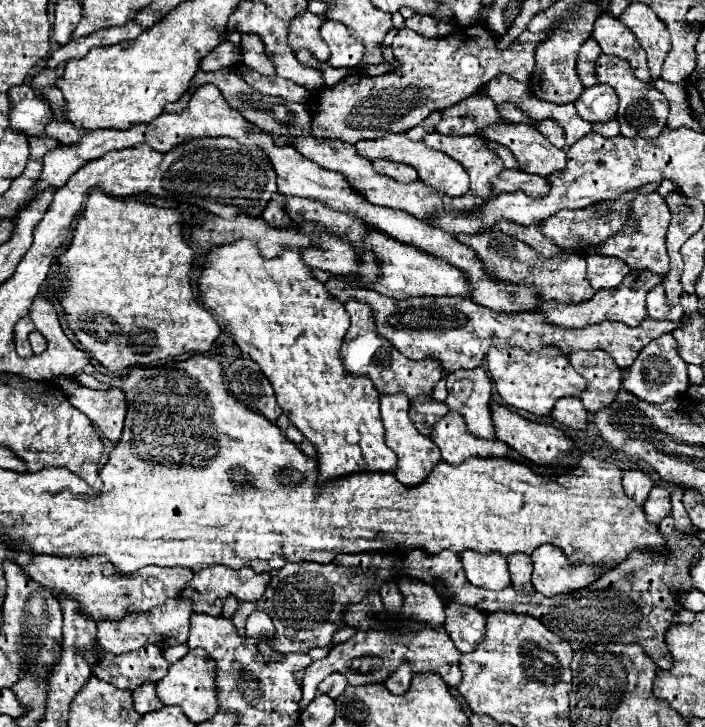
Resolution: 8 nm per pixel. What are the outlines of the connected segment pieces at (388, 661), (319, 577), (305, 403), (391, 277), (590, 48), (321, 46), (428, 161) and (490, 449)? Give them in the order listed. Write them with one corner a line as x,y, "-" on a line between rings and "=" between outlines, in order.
424,626
422,630
416,630
416,632
412,632
412,630
408,630
408,632
396,632
396,630
356,632
348,642
334,646
324,660
312,662
312,666
308,666
308,670
304,670
306,676
302,680
304,694
300,700
300,708
304,710
314,700
318,684
332,672
344,674
350,685
360,686
362,684
364,686
364,684
384,682
390,674
396,672
396,668
402,662
408,662
412,666
412,674
436,672
448,686
456,688
462,678
460,668
458,668
458,658
460,658
460,652
452,644
452,640
444,628
432,630
430,626
=
298,562
288,564
282,570
274,572
270,586
266,588
264,596
256,602
240,602
236,614
232,614
232,624
236,626
238,634
246,638
246,618
254,610
266,612
274,622
274,636
276,650
282,654
286,652
300,652
306,654
312,648
330,646
332,634
344,626
342,622
342,608
346,604
360,602
368,590
386,582
394,570
380,570
378,574
364,570
364,568
348,568
336,564
316,564
316,562
=
252,238
230,242
224,248
212,248
206,254
204,270
198,278
198,290
200,302
222,314
240,352
252,358
270,380
282,412
316,446
318,482
354,472
392,472
396,468
396,454
384,442
380,404
372,380
348,374
340,360
340,346
350,326
344,304
336,302
324,284
312,276
312,268
302,262
298,250
292,248
276,258
264,258
=
370,232
364,238
364,248
372,250
376,256
376,262
380,262
380,278
372,282
372,286
366,286
368,290
374,290
378,294
390,296
390,298
412,298
412,296
470,296
468,290
468,278
442,262
440,258
430,258
428,254
420,254
414,246
400,244
392,238
386,238
380,232
=
594,38
586,40
578,52
578,64
576,64
576,70
578,70
578,76
582,80
582,84
588,88
588,86
594,86
598,82
596,78
596,58
602,54
600,46
594,42
=
304,10
298,14
298,18
292,18
292,24
288,28
288,44
292,50
308,48
320,62
328,60
328,44
320,36
320,26
326,22
326,14
312,14
310,10
=
384,134
382,138
378,140
360,140
356,144
358,152
368,158
368,160
376,160
376,158
382,158
382,160
392,160
392,162
402,162
402,164
408,164
412,168
416,168
418,176
422,182
426,182
430,188
436,188
436,190
442,190
446,192
448,196
462,196
468,192
470,188
470,182
468,182
468,174
466,170
454,160
454,158
448,158
448,154
444,152
436,152
432,150
430,146
426,146
422,140
420,142
412,142
406,134
=
448,412
436,422
430,438
440,448
442,460
448,464
462,464
466,458
506,456
508,452
508,446
504,442
484,440
468,434
464,418
456,412

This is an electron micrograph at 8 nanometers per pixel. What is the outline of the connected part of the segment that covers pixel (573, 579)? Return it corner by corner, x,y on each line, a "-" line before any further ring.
544,544
532,552
532,584
544,596
568,594
572,590
592,584
592,570
586,566
572,566
560,548

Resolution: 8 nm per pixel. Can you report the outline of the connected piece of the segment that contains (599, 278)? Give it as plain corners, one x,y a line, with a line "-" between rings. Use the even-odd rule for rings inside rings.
592,254
586,256
586,262
588,262
588,280
594,290
616,288
630,272
630,268
624,266
620,258
606,258
600,254

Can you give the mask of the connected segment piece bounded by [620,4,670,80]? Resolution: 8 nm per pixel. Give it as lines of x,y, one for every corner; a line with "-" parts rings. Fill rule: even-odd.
630,4
620,16
620,20
636,34
640,46
648,54
648,68
652,80
658,80
662,62
670,52
670,32
666,24
646,4

